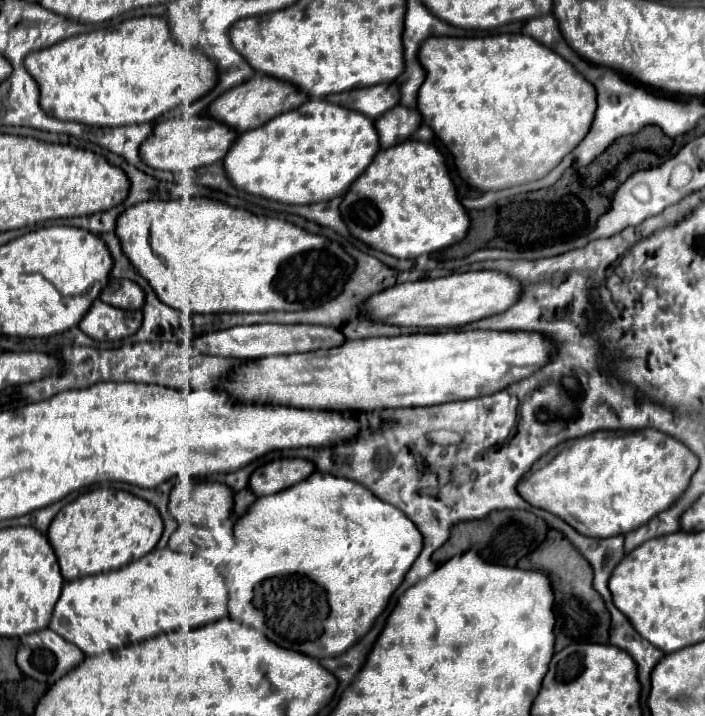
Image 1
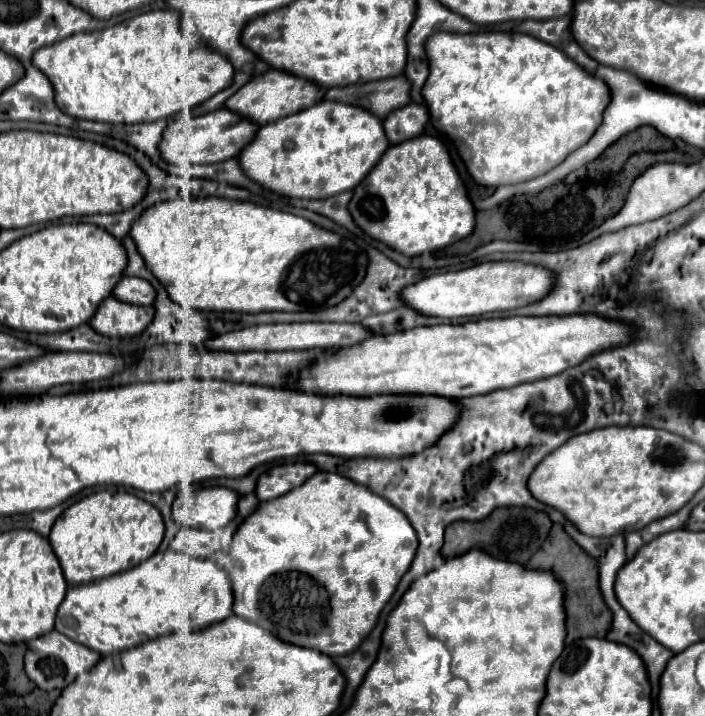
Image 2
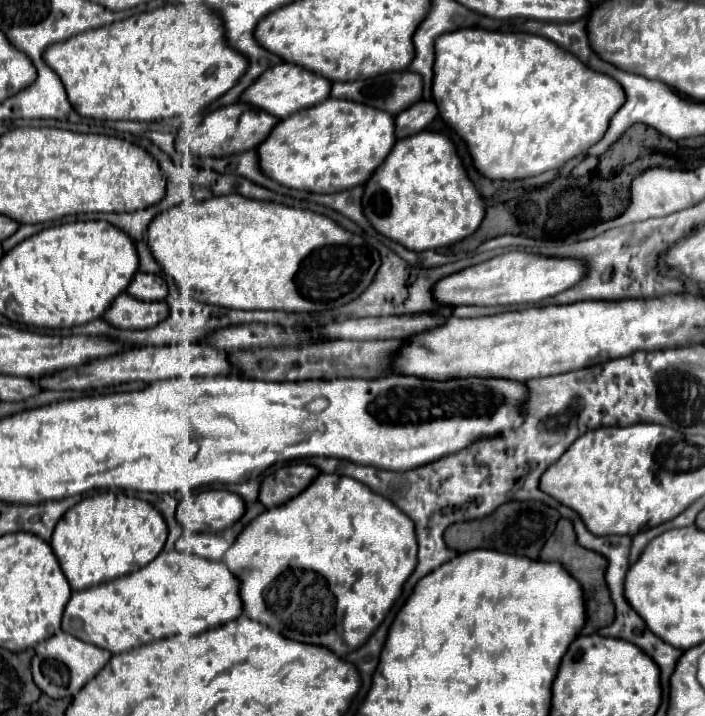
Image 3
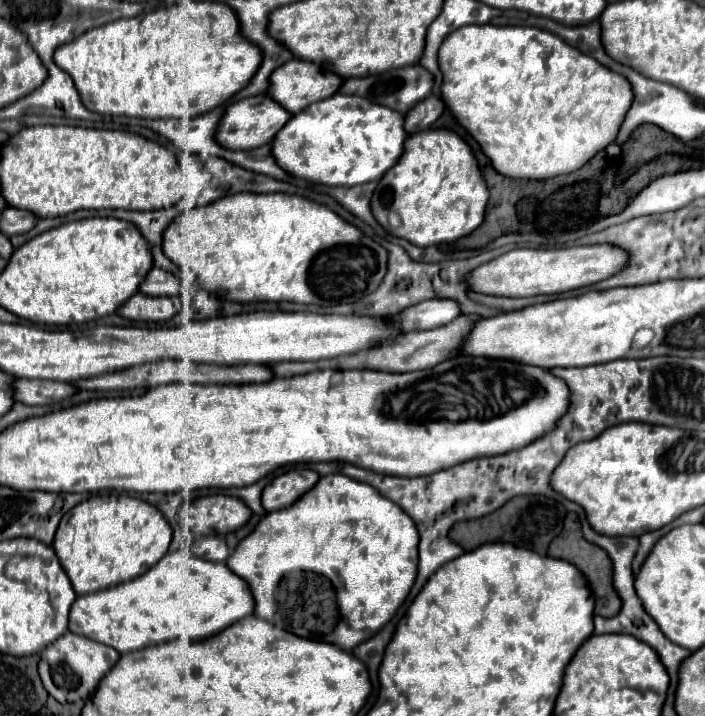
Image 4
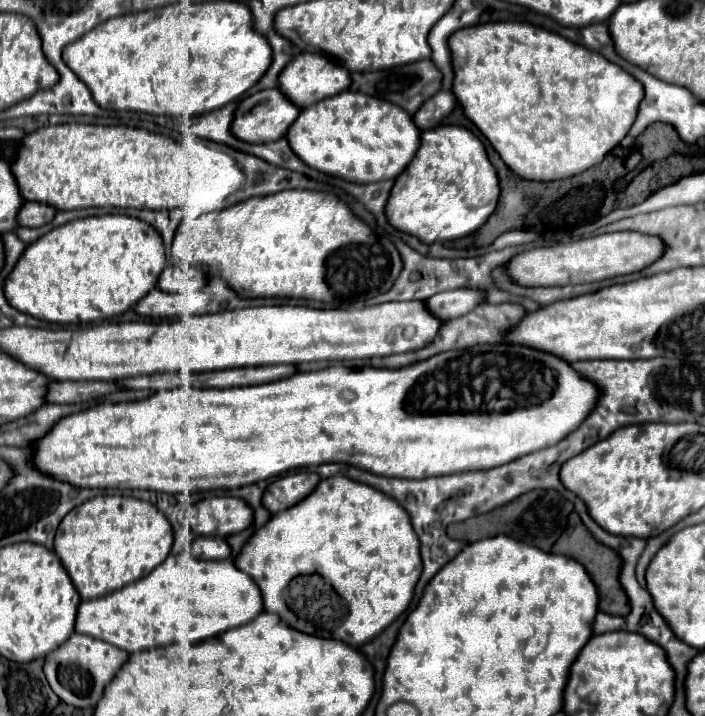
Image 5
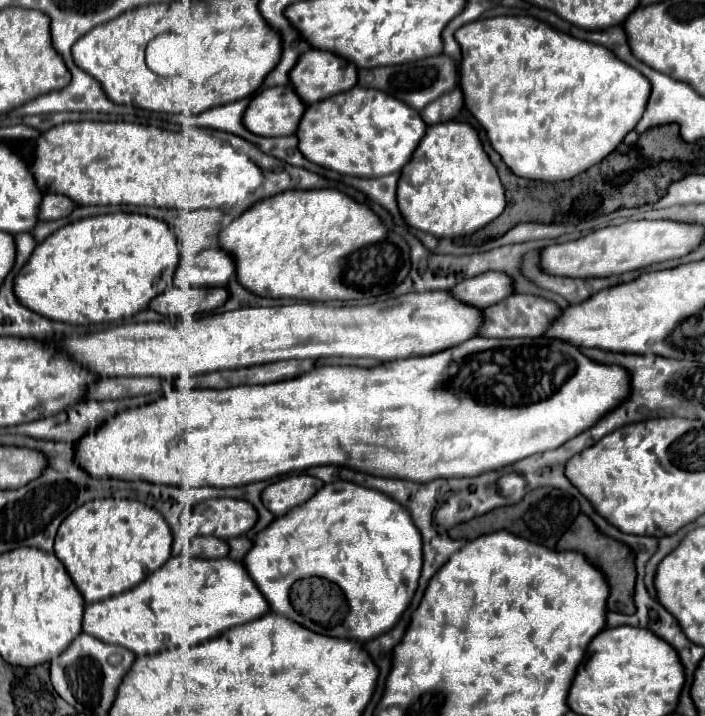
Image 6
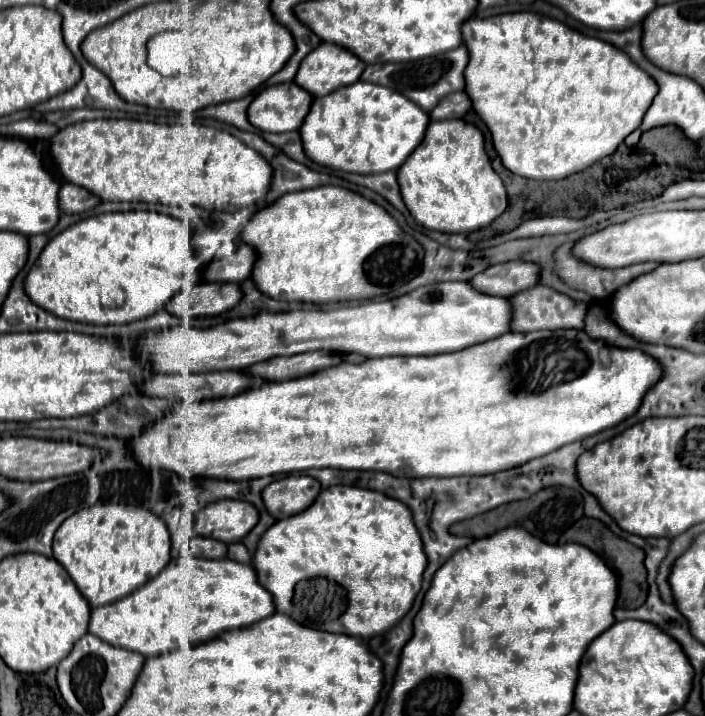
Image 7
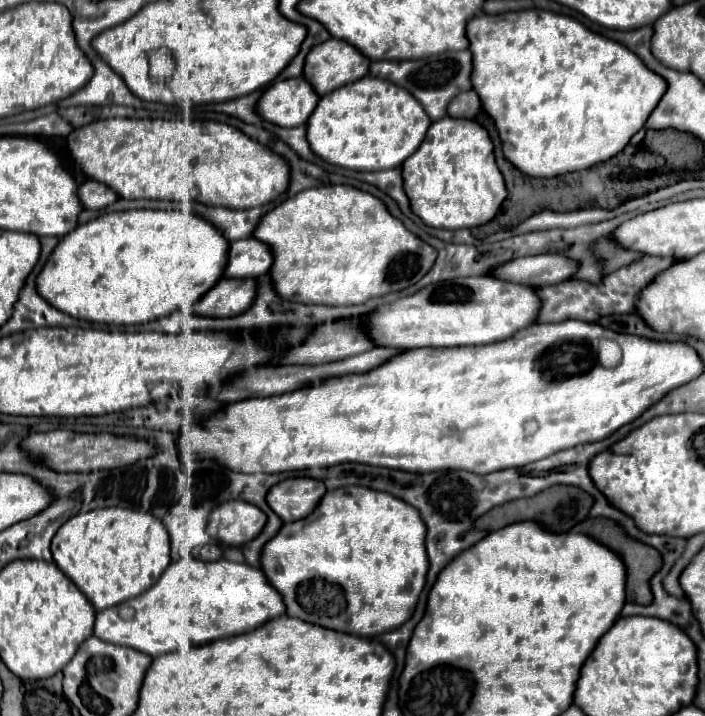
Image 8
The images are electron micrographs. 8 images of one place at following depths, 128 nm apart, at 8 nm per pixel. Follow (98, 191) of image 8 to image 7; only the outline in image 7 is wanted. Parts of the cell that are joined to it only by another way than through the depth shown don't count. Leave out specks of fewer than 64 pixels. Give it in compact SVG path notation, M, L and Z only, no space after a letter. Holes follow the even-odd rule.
M62 184L60 192L58 192L58 204L62 214L78 214L78 212L86 212L90 208L94 208L100 200L96 196L92 196L90 192L86 192L84 188L78 188L74 184Z

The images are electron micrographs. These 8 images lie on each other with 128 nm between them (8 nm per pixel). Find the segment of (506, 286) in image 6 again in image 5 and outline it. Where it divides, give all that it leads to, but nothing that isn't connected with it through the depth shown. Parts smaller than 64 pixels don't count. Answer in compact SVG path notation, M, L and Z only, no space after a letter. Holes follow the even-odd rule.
M460 288L460 290L440 292L440 294L432 296L432 298L428 298L424 304L428 304L428 310L440 322L448 322L448 320L454 320L458 316L468 314L470 310L474 310L482 302L484 302L484 298L482 298L480 290Z

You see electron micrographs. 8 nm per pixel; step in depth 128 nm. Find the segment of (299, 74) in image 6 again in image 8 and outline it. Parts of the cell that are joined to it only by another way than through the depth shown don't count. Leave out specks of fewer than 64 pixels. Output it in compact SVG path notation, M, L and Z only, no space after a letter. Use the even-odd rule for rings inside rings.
M330 38L306 56L304 78L318 96L324 96L344 84L356 82L368 74L370 60L360 54L352 44Z

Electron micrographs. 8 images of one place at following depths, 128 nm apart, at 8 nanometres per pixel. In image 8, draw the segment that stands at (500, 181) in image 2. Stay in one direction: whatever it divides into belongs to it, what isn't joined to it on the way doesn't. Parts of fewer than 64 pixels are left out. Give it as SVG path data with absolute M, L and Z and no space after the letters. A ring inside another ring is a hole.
M538 8L496 16L478 14L468 20L466 36L474 62L472 88L498 128L506 160L528 176L552 178L616 156L666 92L666 80L648 70L624 44L588 30L570 16Z

